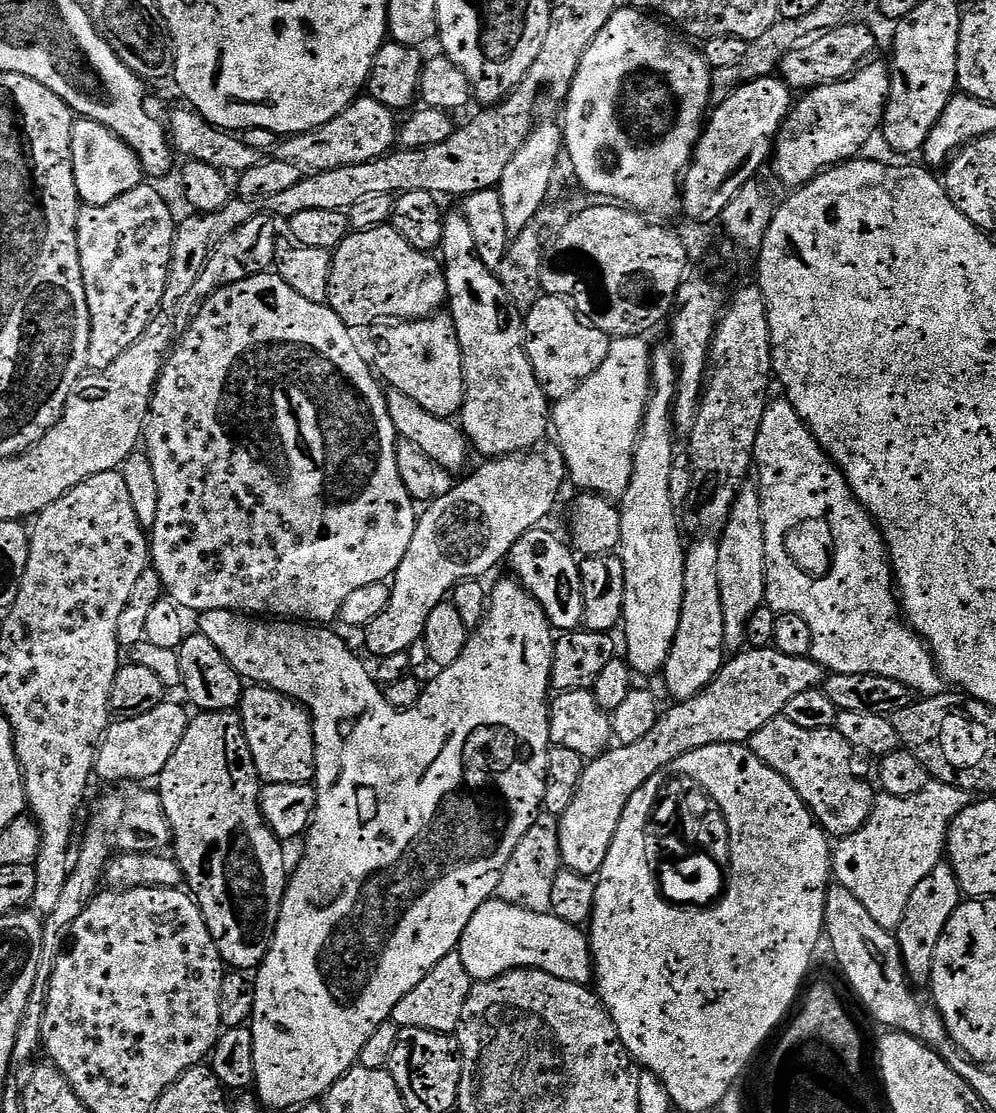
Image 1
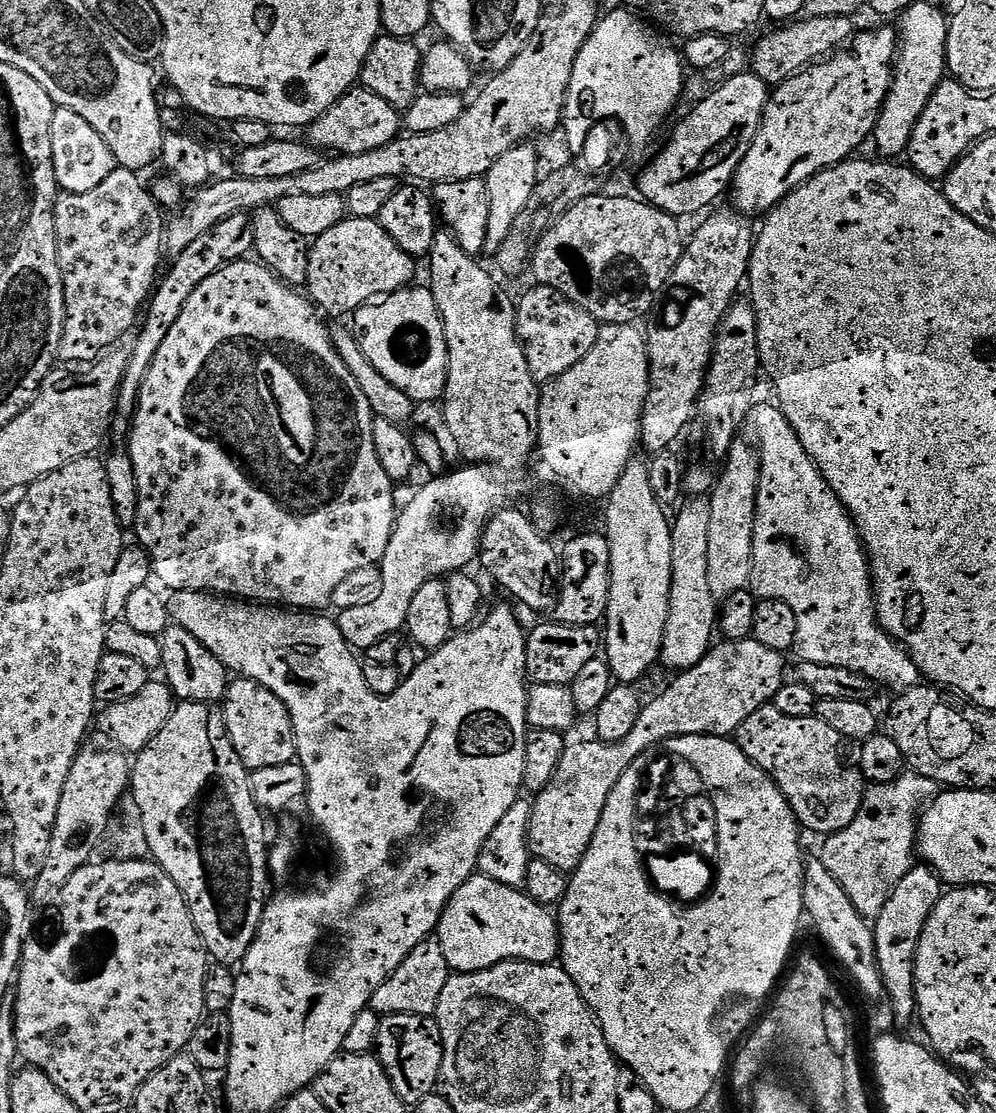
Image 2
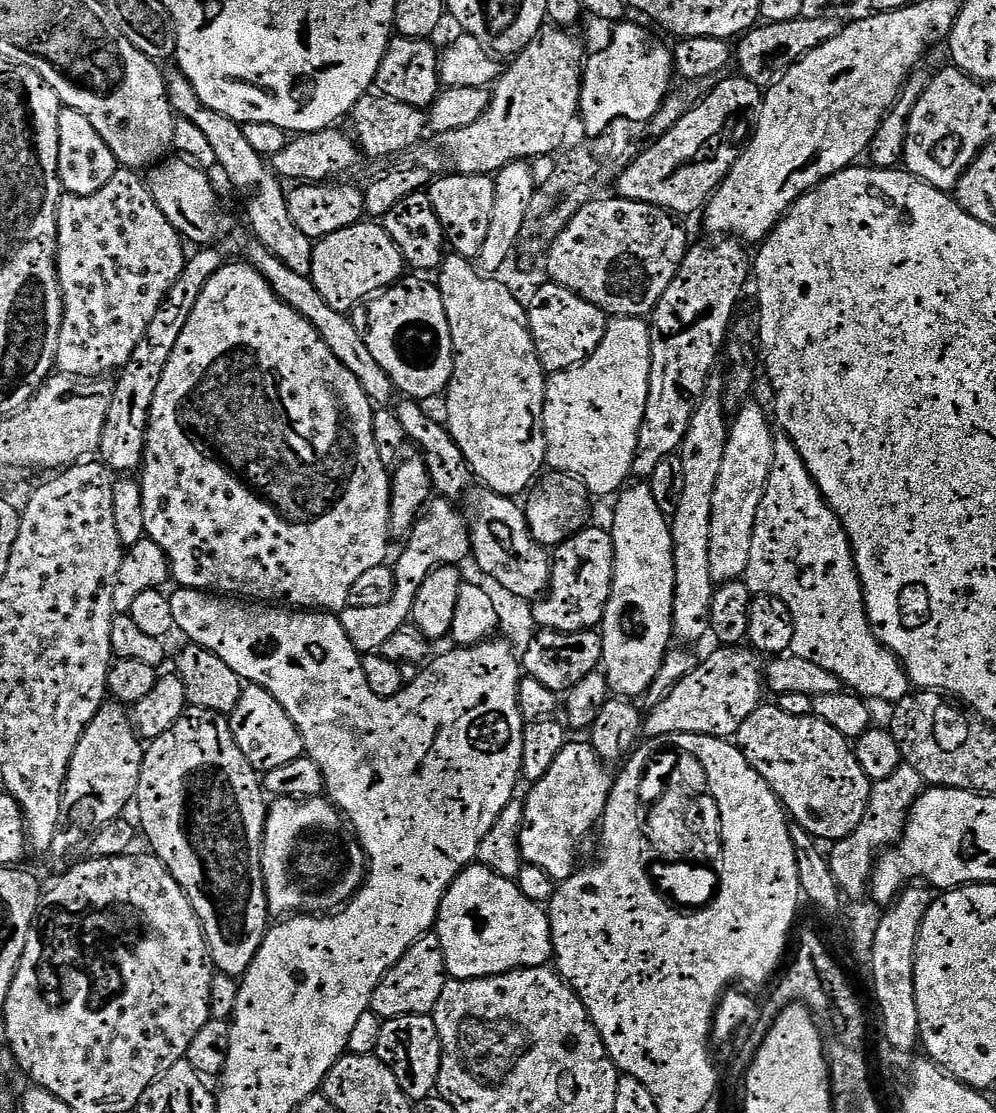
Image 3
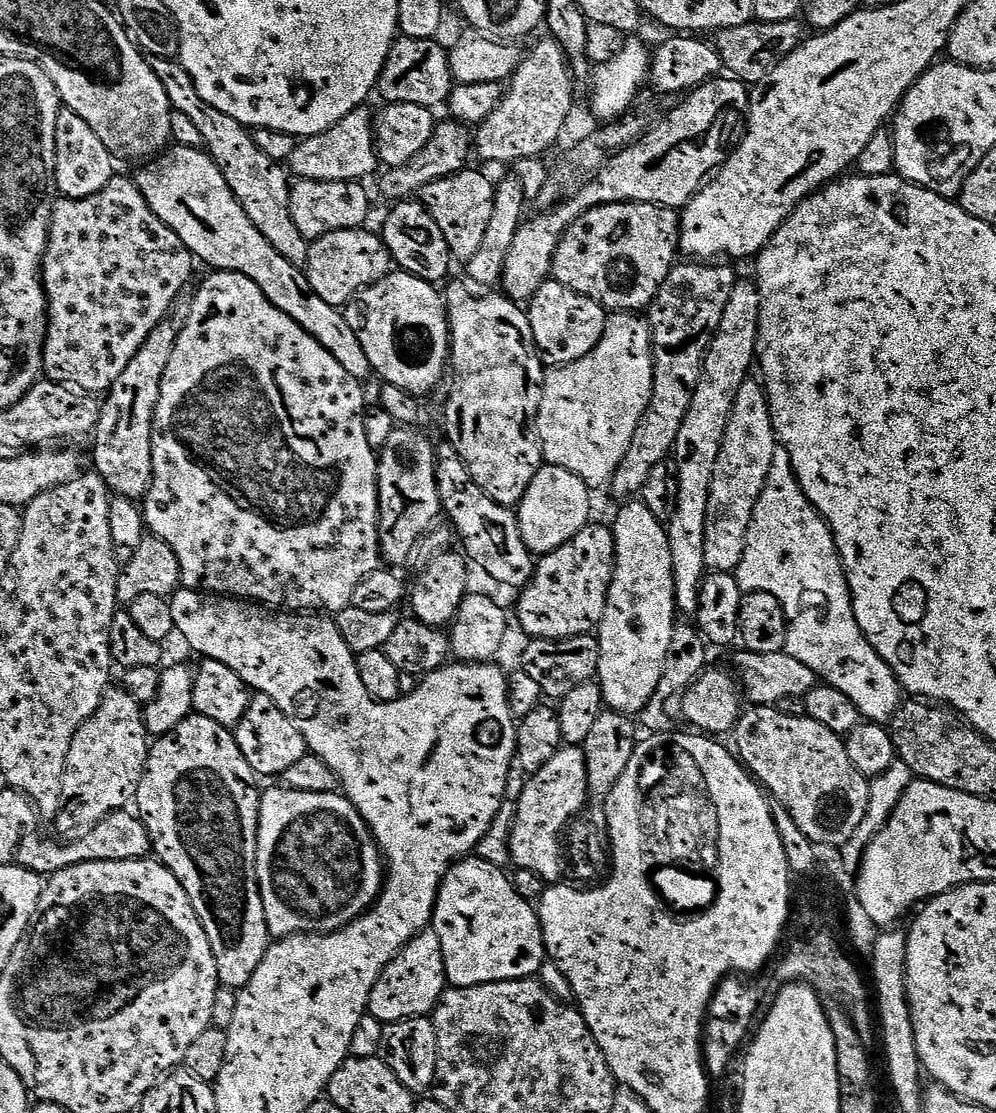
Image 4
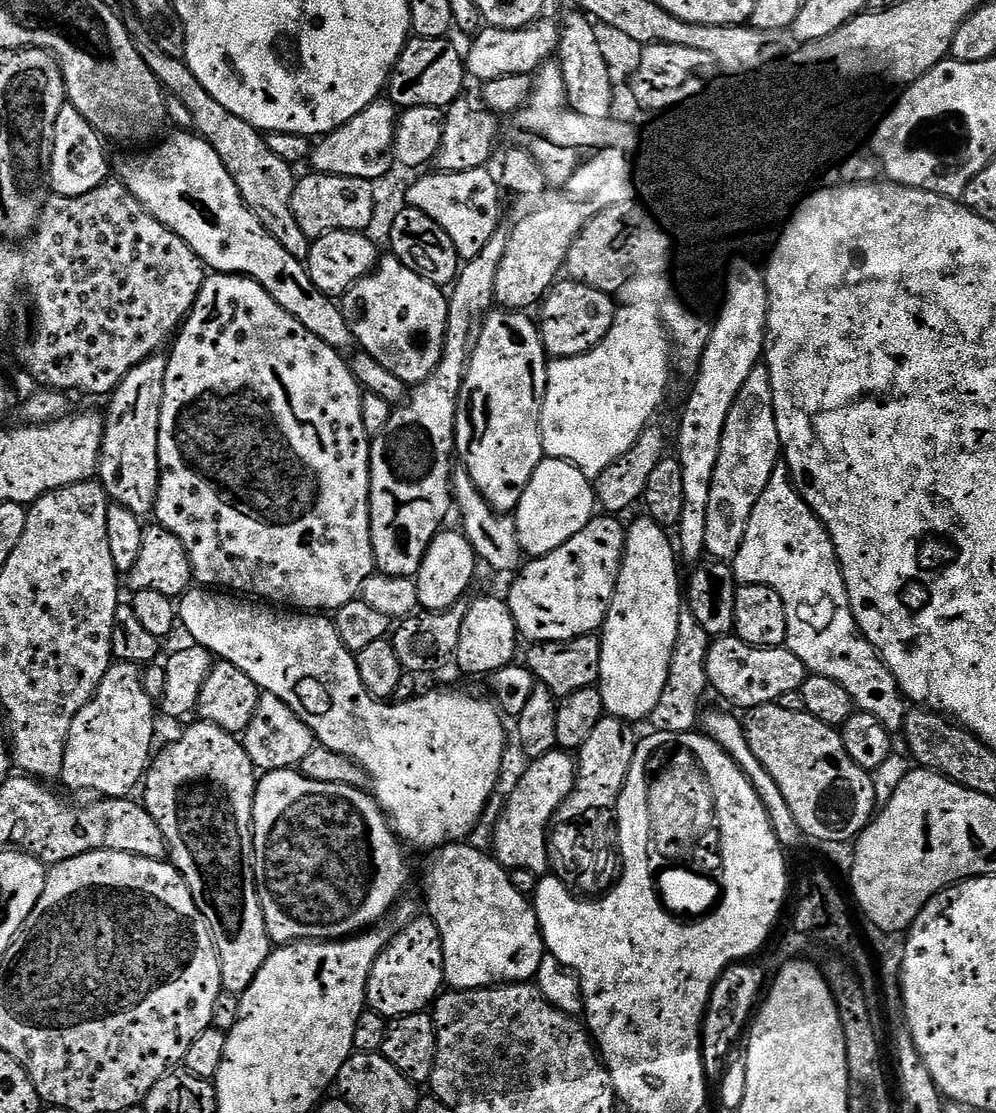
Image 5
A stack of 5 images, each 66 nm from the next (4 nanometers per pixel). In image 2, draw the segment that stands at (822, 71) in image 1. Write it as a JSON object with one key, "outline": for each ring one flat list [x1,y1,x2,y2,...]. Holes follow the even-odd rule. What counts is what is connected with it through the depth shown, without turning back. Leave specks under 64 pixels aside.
{"outline":[[850,16,814,17,785,23,777,29,778,32,762,37,756,48,751,49,750,71,769,86,785,83,813,64,843,49,843,44,847,45,853,39,852,23,854,20]]}

